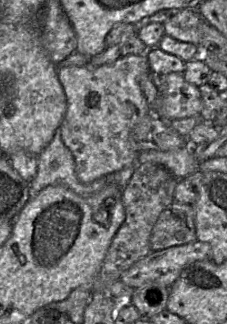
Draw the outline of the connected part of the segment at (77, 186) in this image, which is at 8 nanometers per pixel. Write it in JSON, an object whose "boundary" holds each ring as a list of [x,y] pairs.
{"boundary":[[[59,128],[37,159],[37,173],[29,183],[30,198],[50,185],[66,186],[80,196],[89,196],[112,183],[124,189],[133,174],[132,168],[124,168],[90,184],[80,183],[76,177],[73,155],[63,143]]]}

